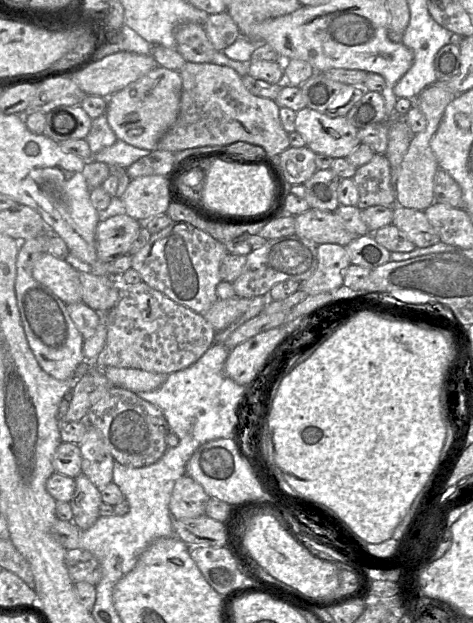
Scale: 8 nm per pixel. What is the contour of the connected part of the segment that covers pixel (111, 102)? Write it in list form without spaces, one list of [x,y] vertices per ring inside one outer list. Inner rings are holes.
[[[156,66],[147,74],[108,97],[106,117],[119,140],[153,151],[177,120],[182,91],[179,71]]]

